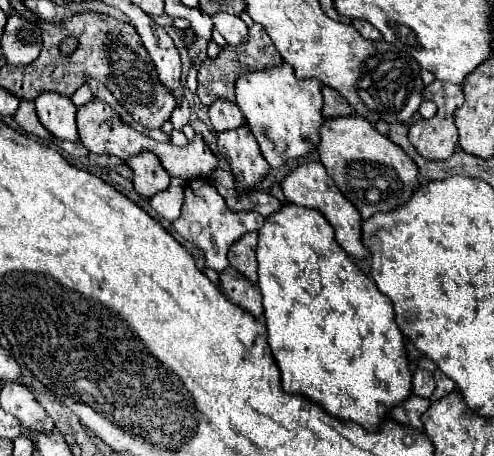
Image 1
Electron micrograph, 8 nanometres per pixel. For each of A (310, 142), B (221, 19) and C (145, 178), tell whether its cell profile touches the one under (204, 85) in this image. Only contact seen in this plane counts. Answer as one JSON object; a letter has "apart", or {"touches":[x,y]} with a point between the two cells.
{"A":{"touches":[250,72]},"B":{"touches":[242,42]},"C":"apart"}

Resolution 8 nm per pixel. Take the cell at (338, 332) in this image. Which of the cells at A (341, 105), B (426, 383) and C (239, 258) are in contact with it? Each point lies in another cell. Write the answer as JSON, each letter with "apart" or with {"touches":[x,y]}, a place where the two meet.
{"A":"apart","B":{"touches":[412,383]},"C":{"touches":[256,258]}}

